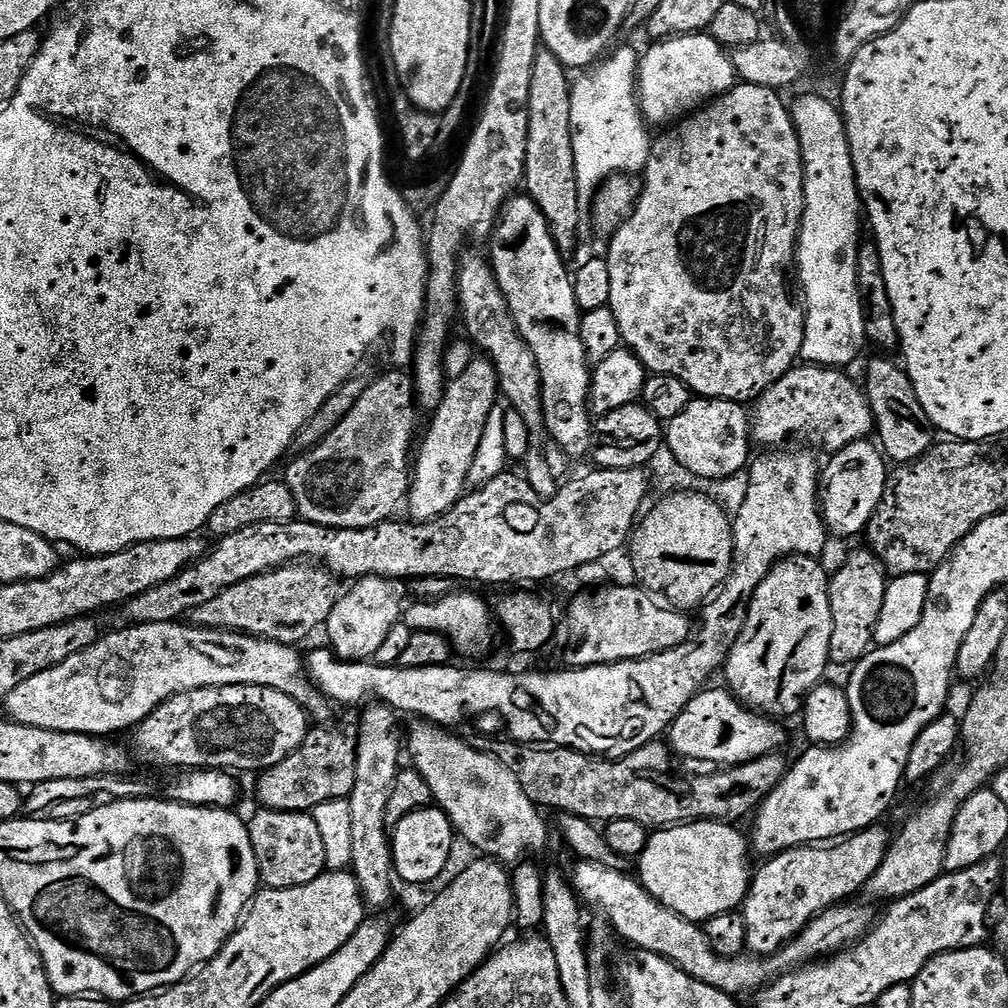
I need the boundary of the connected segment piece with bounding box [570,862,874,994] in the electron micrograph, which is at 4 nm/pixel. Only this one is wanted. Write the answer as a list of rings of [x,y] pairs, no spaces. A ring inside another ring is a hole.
[[[577,863],[576,873],[570,879],[583,903],[593,904],[608,915],[607,921],[614,927],[615,933],[625,936],[633,949],[641,952],[653,952],[664,956],[683,972],[690,974],[706,986],[714,986],[729,994],[740,992],[759,993],[760,989],[778,976],[783,976],[793,966],[827,958],[845,948],[860,943],[874,927],[873,905],[868,902],[845,902],[819,912],[789,944],[779,952],[773,952],[763,958],[755,954],[739,956],[720,956],[712,948],[707,934],[697,921],[682,918],[674,910],[664,908],[644,889],[639,879],[619,872],[616,868],[607,868],[601,864]]]

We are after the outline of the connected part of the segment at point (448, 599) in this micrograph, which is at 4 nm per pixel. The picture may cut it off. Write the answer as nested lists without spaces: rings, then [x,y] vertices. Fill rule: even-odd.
[[[453,590],[447,596],[429,599],[416,604],[403,613],[403,623],[422,632],[441,632],[448,637],[453,649],[464,656],[484,656],[496,644],[498,620],[493,609],[480,596],[472,592]]]

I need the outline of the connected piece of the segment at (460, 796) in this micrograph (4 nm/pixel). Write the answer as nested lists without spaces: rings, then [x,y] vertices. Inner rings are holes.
[[[416,722],[412,733],[406,736],[406,752],[412,755],[411,767],[426,778],[433,801],[438,805],[441,812],[448,815],[448,821],[453,829],[460,832],[477,848],[477,853],[485,857],[500,861],[505,866],[515,866],[525,859],[528,851],[540,852],[548,844],[548,828],[544,820],[539,816],[537,805],[518,786],[518,778],[510,774],[510,770],[501,760],[496,760],[486,752],[480,752],[472,747],[467,739],[459,740],[451,736],[451,731],[437,726],[431,722]]]

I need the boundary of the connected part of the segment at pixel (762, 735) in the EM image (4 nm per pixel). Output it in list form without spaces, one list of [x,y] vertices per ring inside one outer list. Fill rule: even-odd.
[[[723,687],[711,688],[698,693],[670,726],[670,747],[677,757],[705,760],[712,764],[708,766],[735,766],[781,751],[780,747],[788,740],[780,725],[783,723],[741,704],[731,691]]]

